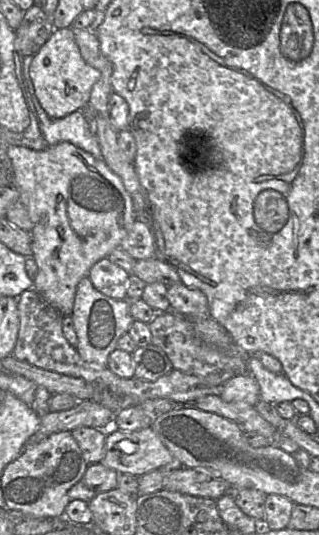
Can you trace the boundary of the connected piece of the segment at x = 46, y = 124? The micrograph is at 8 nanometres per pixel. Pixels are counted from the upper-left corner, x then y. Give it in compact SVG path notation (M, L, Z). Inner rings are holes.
M24 67L24 79L31 93L39 128L46 144L55 145L60 142L70 142L89 152L93 157L102 159L102 152L91 126L86 109L74 111L62 118L52 118L40 106L33 92L33 84L29 76L29 67Z

